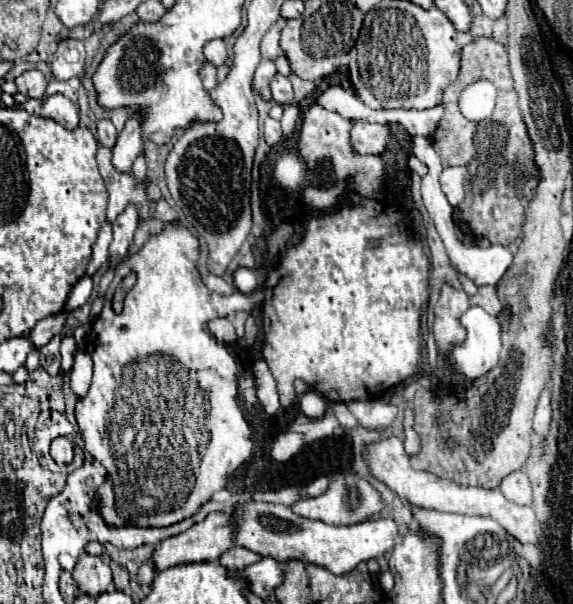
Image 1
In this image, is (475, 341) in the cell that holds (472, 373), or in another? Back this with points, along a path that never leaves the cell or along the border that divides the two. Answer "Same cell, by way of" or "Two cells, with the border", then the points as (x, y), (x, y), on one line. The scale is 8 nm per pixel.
Same cell, by way of (473, 357)

